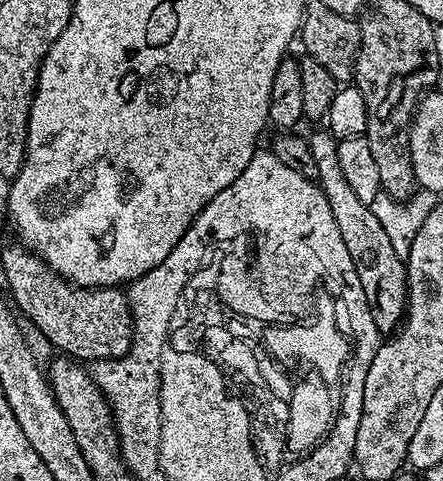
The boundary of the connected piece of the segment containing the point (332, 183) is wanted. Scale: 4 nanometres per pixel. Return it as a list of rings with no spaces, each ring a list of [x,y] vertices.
[[[321,129],[308,136],[312,160],[318,166],[319,175],[316,182],[321,184],[331,211],[335,213],[335,223],[339,225],[339,233],[343,236],[343,245],[347,245],[347,253],[351,253],[351,261],[355,265],[355,273],[359,273],[359,285],[363,285],[363,293],[367,297],[367,305],[371,309],[371,317],[377,326],[377,334],[389,337],[400,328],[405,309],[409,305],[409,278],[405,272],[405,259],[397,250],[398,244],[389,234],[380,214],[370,204],[359,201],[359,197],[351,189],[351,185],[339,165],[339,142],[327,129]]]

